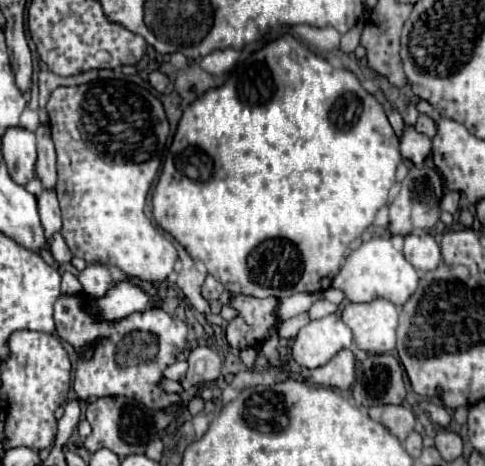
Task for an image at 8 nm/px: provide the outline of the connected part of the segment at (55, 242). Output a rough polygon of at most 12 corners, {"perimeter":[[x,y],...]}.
{"perimeter":[[57,233],[49,241],[49,251],[57,263],[73,257],[65,239]]}

